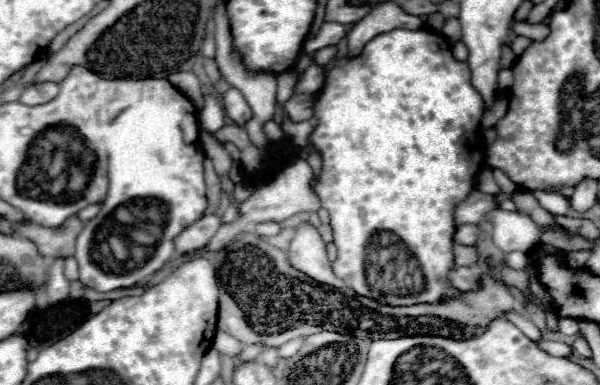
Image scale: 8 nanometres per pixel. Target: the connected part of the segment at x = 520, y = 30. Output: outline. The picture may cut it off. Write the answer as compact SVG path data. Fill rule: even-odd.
M521 21L521 23L515 23L515 25L513 25L513 31L515 31L517 35L529 37L531 41L541 41L543 37L547 37L549 27L547 27L545 23L529 23L529 21Z

